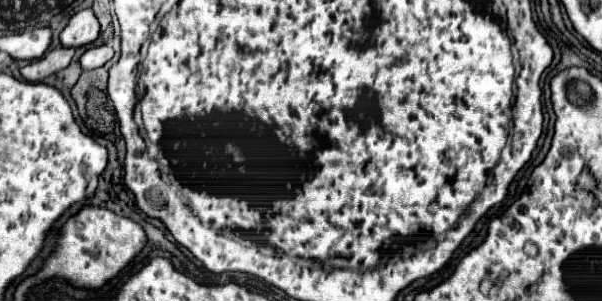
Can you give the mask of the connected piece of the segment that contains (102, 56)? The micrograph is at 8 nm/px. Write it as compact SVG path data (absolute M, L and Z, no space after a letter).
M96 45L84 51L84 55L80 57L80 65L82 69L96 69L96 67L102 67L108 59L112 59L112 55L114 51L110 45Z

